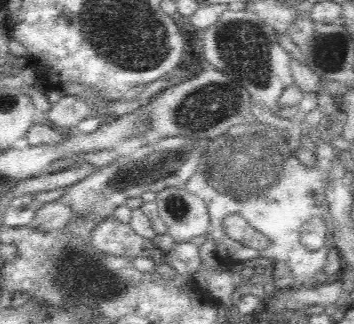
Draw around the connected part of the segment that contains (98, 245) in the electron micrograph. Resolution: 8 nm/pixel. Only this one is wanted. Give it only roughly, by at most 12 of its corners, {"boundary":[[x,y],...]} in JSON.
{"boundary":[[114,215],[92,230],[89,244],[99,252],[151,258],[151,239],[136,234]]}

